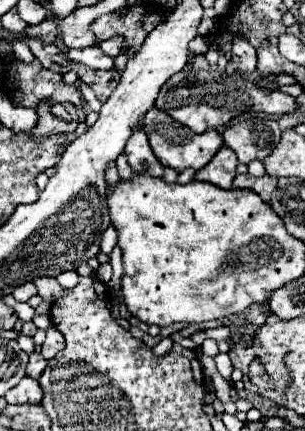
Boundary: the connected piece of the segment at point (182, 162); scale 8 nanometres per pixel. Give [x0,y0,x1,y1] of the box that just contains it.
[142,108,224,172]

